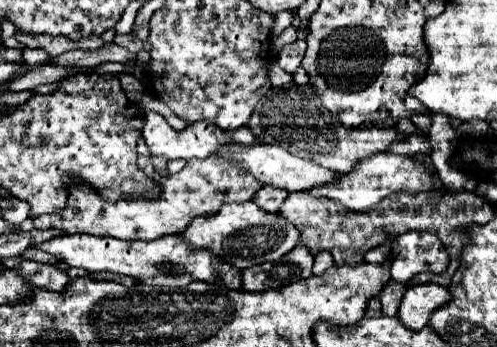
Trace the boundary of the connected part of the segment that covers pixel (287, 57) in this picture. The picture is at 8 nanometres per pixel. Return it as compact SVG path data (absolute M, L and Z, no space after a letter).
M295 41L291 45L285 45L279 55L277 55L277 63L283 71L287 73L295 73L297 67L301 65L301 59L303 59L303 53L305 53L305 41Z

